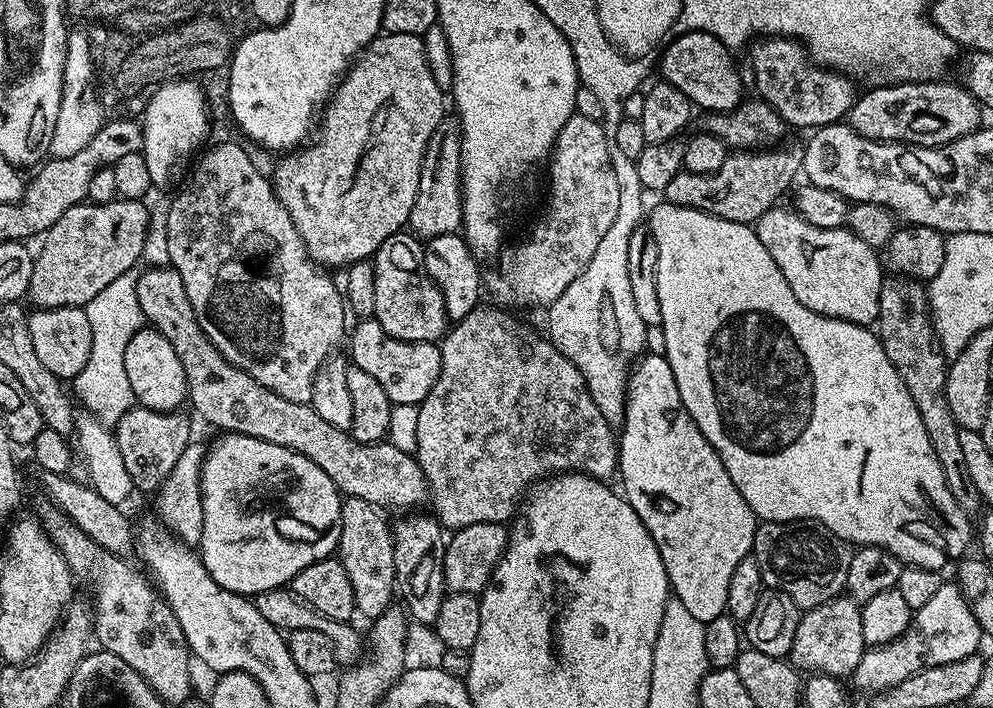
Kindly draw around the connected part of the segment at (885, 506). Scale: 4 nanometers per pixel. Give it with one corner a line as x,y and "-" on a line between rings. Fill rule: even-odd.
660,202
653,212
651,209
646,227
658,242
658,303
662,306
660,328
664,332
662,355
670,362
670,370
674,370
682,406
686,406
706,442
710,442
718,458
722,458
726,474
730,474
734,486
738,486
738,494
746,498
754,515
761,521
816,520
853,546
885,548
898,557
901,564
914,568
940,570
951,556
963,557
968,543
974,540
973,521
971,524
969,513
954,502
954,494
950,494
950,486
946,486
946,474
942,474
942,466
938,466
938,458
934,458
934,446
930,446
926,426
922,426
922,414
918,414
918,406
914,406
906,382
902,382
898,370
894,370
894,362
886,358
879,335
871,327
823,316
810,310
810,306
802,306
794,290
790,290
790,282
782,278
778,262
774,262
766,246
758,242
755,227
667,202

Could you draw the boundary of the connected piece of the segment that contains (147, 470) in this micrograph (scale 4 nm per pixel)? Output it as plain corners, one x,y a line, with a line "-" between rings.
135,406
115,425
114,439
118,454
122,454
122,462
126,465
126,474
130,474
133,489
140,491
141,488
148,494
155,493
156,489
167,482
182,450
193,443
192,424
182,413
180,410
159,412

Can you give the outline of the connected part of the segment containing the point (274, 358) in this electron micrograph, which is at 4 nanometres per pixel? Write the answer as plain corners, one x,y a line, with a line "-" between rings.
216,144
212,149
210,148
199,157
199,160
201,159
200,169
197,172
195,169
191,173
187,183
175,193
175,195
177,194
176,201
169,206
168,212
166,211
168,222
168,264
176,268
178,274
182,274
182,283
186,285
186,298
190,298
190,306
194,306
198,326
202,326
206,338
210,338
210,342
214,342
214,346
220,351
222,358
226,358
228,362
242,369
246,374
250,374
262,386
266,386
268,390
281,395
282,398
288,398
291,402
298,402
299,404
311,404
316,375
324,361
339,349
336,347
339,346
340,339
343,336
345,339
344,316
346,317
346,301
336,289
337,281
335,279
331,280
328,277
331,275
313,264
312,259
308,257
308,251
300,237
300,231
290,218
286,206
282,206
282,202
278,202
276,191
272,189
271,179
261,169
252,165
252,152
249,149
244,149
240,144

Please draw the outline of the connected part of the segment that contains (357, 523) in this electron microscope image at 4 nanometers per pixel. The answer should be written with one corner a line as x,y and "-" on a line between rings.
348,498
340,505
340,547
338,559
346,566
346,574
350,574
350,586
354,586
354,602
357,613
362,617
375,618
381,616
394,600
396,588
396,571
394,570
394,546
390,535
389,521
384,521
385,513
376,505
362,498

